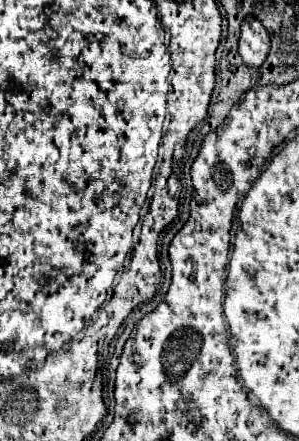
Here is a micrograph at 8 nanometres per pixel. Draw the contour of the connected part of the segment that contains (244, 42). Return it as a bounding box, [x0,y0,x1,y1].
[239,17,269,69]

